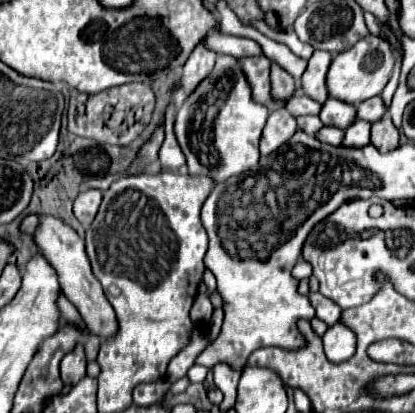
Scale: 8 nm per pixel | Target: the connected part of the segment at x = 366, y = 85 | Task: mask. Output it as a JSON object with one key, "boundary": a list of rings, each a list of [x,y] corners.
{"boundary":[[[377,36],[361,38],[353,48],[343,54],[337,54],[327,72],[327,90],[331,98],[337,98],[347,104],[359,104],[367,98],[379,96],[389,82],[395,58],[389,44]]]}

